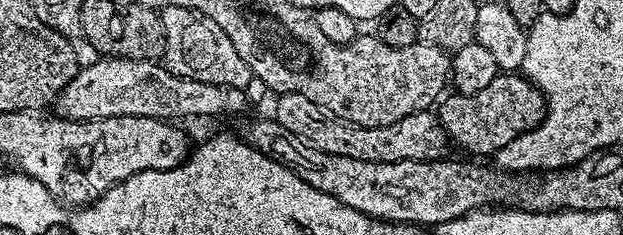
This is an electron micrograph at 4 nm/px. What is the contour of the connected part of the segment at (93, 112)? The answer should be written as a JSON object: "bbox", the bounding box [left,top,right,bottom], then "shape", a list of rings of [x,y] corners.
{"bbox":[56,58,246,122],"shape":[[[131,58],[97,59],[91,66],[83,65],[78,74],[63,88],[56,103],[57,113],[72,122],[91,122],[97,118],[112,116],[148,116],[149,118],[164,118],[167,120],[182,120],[178,118],[210,118],[213,114],[222,114],[227,110],[230,114],[238,114],[246,106],[246,90],[238,90],[235,86],[217,86],[200,80],[192,80],[184,76],[176,76],[158,62],[145,62]]]}

